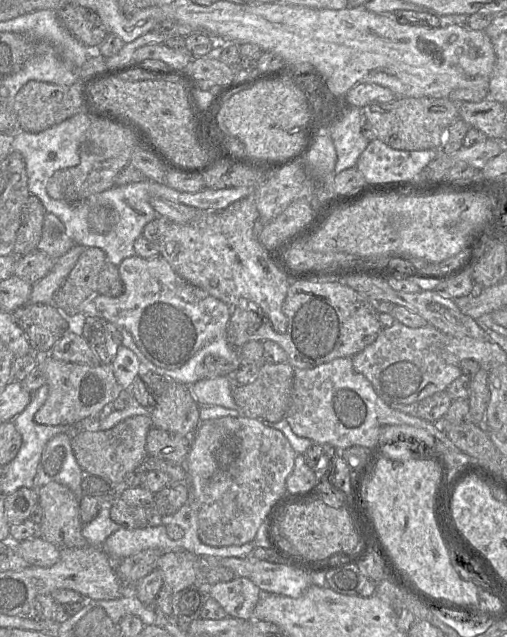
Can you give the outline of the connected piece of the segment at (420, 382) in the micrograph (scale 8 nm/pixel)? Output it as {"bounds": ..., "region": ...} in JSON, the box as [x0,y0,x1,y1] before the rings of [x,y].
{"bounds":[352,321,463,406],"region":[[[395,321],[391,327],[383,328],[373,343],[352,357],[352,365],[355,371],[370,381],[376,394],[388,406],[417,404],[426,397],[445,391],[463,374],[459,366],[448,364],[443,358],[449,337],[453,336],[444,334],[430,324],[420,328],[410,328]]]}

